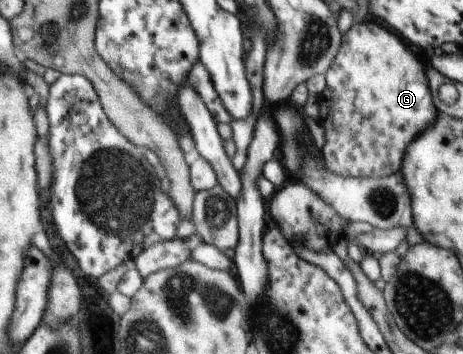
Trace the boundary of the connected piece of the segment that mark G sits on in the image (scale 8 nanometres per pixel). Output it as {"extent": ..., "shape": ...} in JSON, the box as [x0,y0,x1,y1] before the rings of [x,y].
{"extent":[318,17,435,178],"shape":[[[368,17],[353,24],[344,35],[340,51],[328,73],[326,91],[318,98],[320,102],[318,122],[325,129],[323,156],[328,168],[341,176],[366,178],[394,175],[399,172],[407,150],[406,144],[430,124],[435,125],[434,106],[420,62],[406,48],[406,44],[378,26],[376,20]]]}

